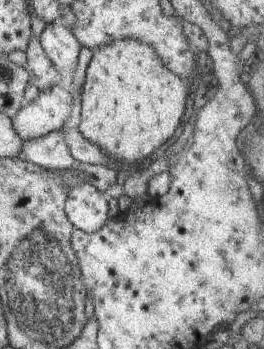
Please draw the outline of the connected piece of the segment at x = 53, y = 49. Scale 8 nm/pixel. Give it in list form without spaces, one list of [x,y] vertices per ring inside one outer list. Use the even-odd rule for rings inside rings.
[[[49,24],[40,40],[53,66],[59,70],[77,66],[81,44],[68,24]]]

